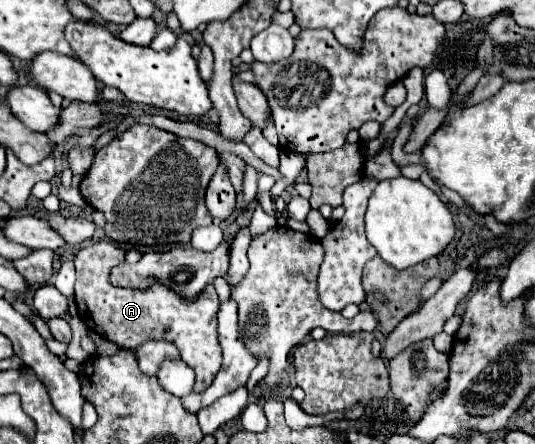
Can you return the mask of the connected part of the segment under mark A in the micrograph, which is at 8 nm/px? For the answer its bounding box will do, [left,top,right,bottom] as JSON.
[74,240,222,392]

